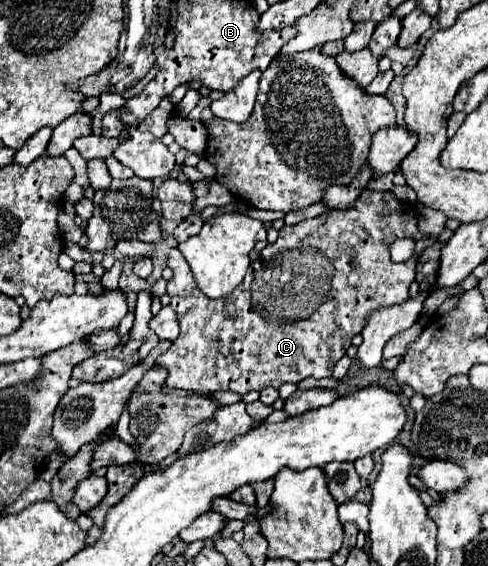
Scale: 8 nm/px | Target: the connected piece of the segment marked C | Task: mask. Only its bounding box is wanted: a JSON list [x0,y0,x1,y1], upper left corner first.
[157,189,435,395]

